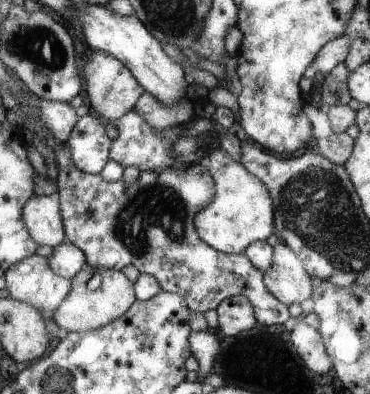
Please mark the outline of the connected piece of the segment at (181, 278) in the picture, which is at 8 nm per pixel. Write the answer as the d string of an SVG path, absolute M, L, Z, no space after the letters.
M66 142L58 143L56 148L56 164L58 164L59 203L63 218L63 229L66 238L83 250L86 262L92 268L122 270L126 266L134 266L141 273L153 276L158 280L164 292L180 295L187 301L192 312L214 310L226 298L246 296L252 304L256 320L264 326L284 325L290 320L288 305L280 302L268 290L263 281L263 271L255 267L244 253L224 254L202 242L195 226L195 216L204 210L215 193L215 180L202 158L193 156L188 166L182 170L160 168L160 170L144 170L133 185L124 184L122 178L117 182L107 182L100 174L86 173L80 170L71 160L71 151Z

